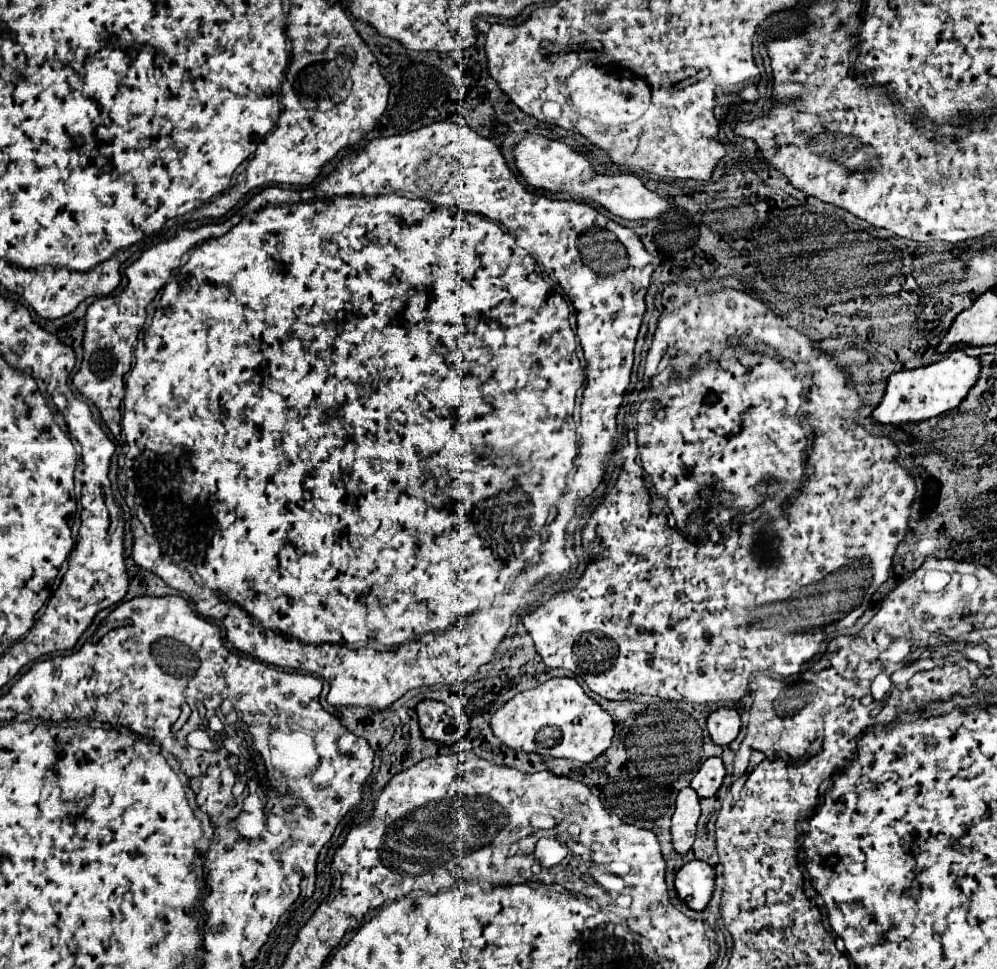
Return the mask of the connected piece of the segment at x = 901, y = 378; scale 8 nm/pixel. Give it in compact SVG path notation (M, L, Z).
M955 350L947 358L923 368L895 372L887 380L883 400L873 410L873 420L899 426L939 416L959 406L959 402L967 396L969 388L975 384L977 376L979 376L979 360L963 354L961 350Z

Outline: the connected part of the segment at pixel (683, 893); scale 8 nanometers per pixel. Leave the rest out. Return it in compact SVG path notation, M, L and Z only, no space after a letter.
M691 860L675 876L677 896L693 910L703 910L713 892L715 872L707 862Z

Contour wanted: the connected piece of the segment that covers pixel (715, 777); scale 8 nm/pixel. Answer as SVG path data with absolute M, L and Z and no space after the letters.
M707 758L701 764L695 778L691 780L691 788L699 794L699 798L713 796L719 790L723 776L725 776L725 766L723 766L721 758Z

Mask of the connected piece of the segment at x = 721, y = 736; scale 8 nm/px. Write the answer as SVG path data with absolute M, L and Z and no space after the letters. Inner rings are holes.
M719 708L709 714L707 730L715 744L729 744L739 734L739 714L733 708Z

